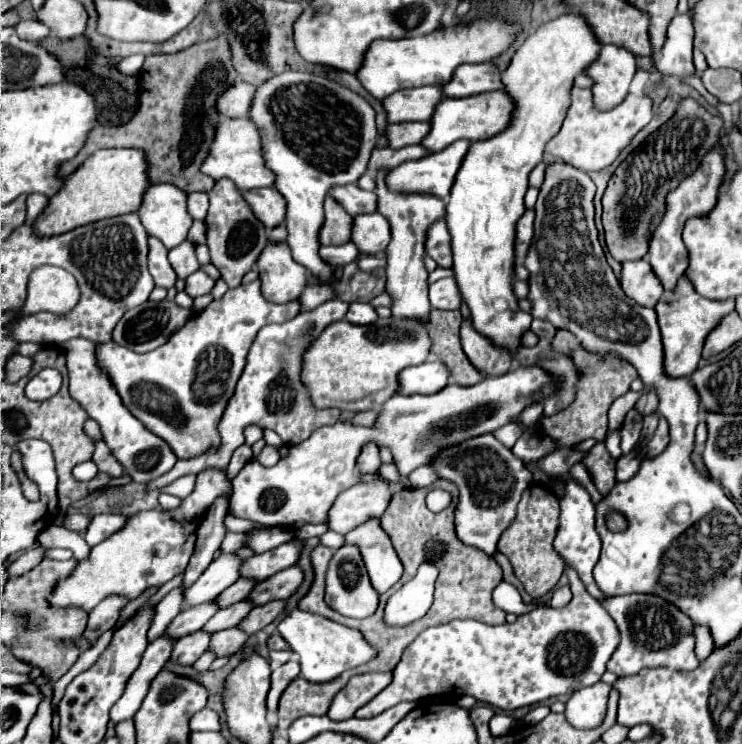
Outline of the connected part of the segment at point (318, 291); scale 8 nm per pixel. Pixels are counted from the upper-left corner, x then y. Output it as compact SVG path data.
M307 285L301 295L301 311L315 309L317 305L321 305L329 299L335 299L335 297L337 297L337 291L329 285Z

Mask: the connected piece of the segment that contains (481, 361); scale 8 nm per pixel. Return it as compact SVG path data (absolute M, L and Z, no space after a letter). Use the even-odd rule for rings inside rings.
M471 317L461 323L461 345L469 361L485 375L501 375L511 369L513 355L509 355L505 347L493 347L489 339L481 337L473 327Z

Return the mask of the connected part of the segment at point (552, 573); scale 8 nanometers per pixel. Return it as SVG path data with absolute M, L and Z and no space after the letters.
M533 483L531 487L527 487L523 491L517 507L516 518L498 541L497 550L511 559L517 579L523 583L523 587L527 587L527 593L535 599L549 593L557 585L557 581L565 569L561 555L557 555L557 551L553 549L557 525L559 525L557 497L547 487Z

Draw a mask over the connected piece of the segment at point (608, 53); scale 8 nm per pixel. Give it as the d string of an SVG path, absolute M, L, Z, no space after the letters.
M603 45L601 55L587 67L585 75L593 79L591 93L599 111L617 107L629 93L629 83L637 71L635 55L617 45Z

